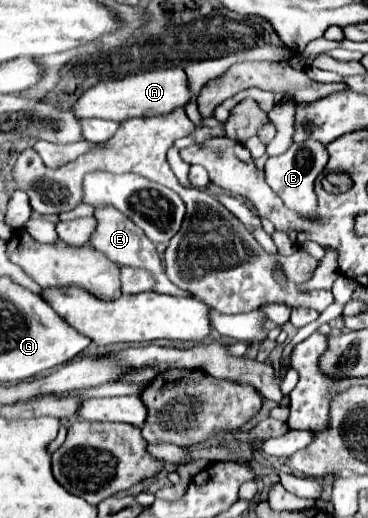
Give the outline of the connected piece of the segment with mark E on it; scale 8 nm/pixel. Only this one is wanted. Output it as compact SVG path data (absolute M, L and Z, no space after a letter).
M113 207L95 209L95 219L99 221L99 225L97 225L91 241L93 241L93 247L97 251L101 251L109 261L117 263L119 267L133 267L133 269L147 269L147 271L151 271L153 277L155 277L155 285L151 287L151 291L155 291L155 293L169 293L169 295L181 295L183 293L181 289L177 289L165 277L165 269L163 269L163 263L161 263L161 259L157 255L155 245L145 237L145 233L131 219L127 219L123 213L119 213Z

